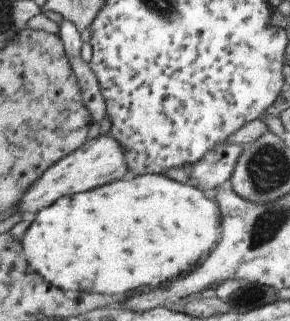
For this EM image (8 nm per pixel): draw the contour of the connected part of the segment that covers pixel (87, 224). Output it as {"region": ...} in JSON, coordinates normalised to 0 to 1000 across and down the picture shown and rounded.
{"region":[[[524,542],[469,545],[459,555],[441,555],[441,561],[379,567],[283,601],[200,617],[183,636],[124,660],[121,673],[107,676],[107,685],[107,701],[86,717],[79,748],[69,751],[83,785],[79,801],[93,807],[103,835],[190,897],[221,907],[328,910],[345,919],[424,919],[445,907],[479,903],[486,891],[503,900],[593,875],[672,822],[690,826],[714,804],[714,794],[738,779],[766,720],[766,685],[759,682],[752,636],[710,617],[693,589],[652,567],[624,573],[583,558],[583,551]]]}

